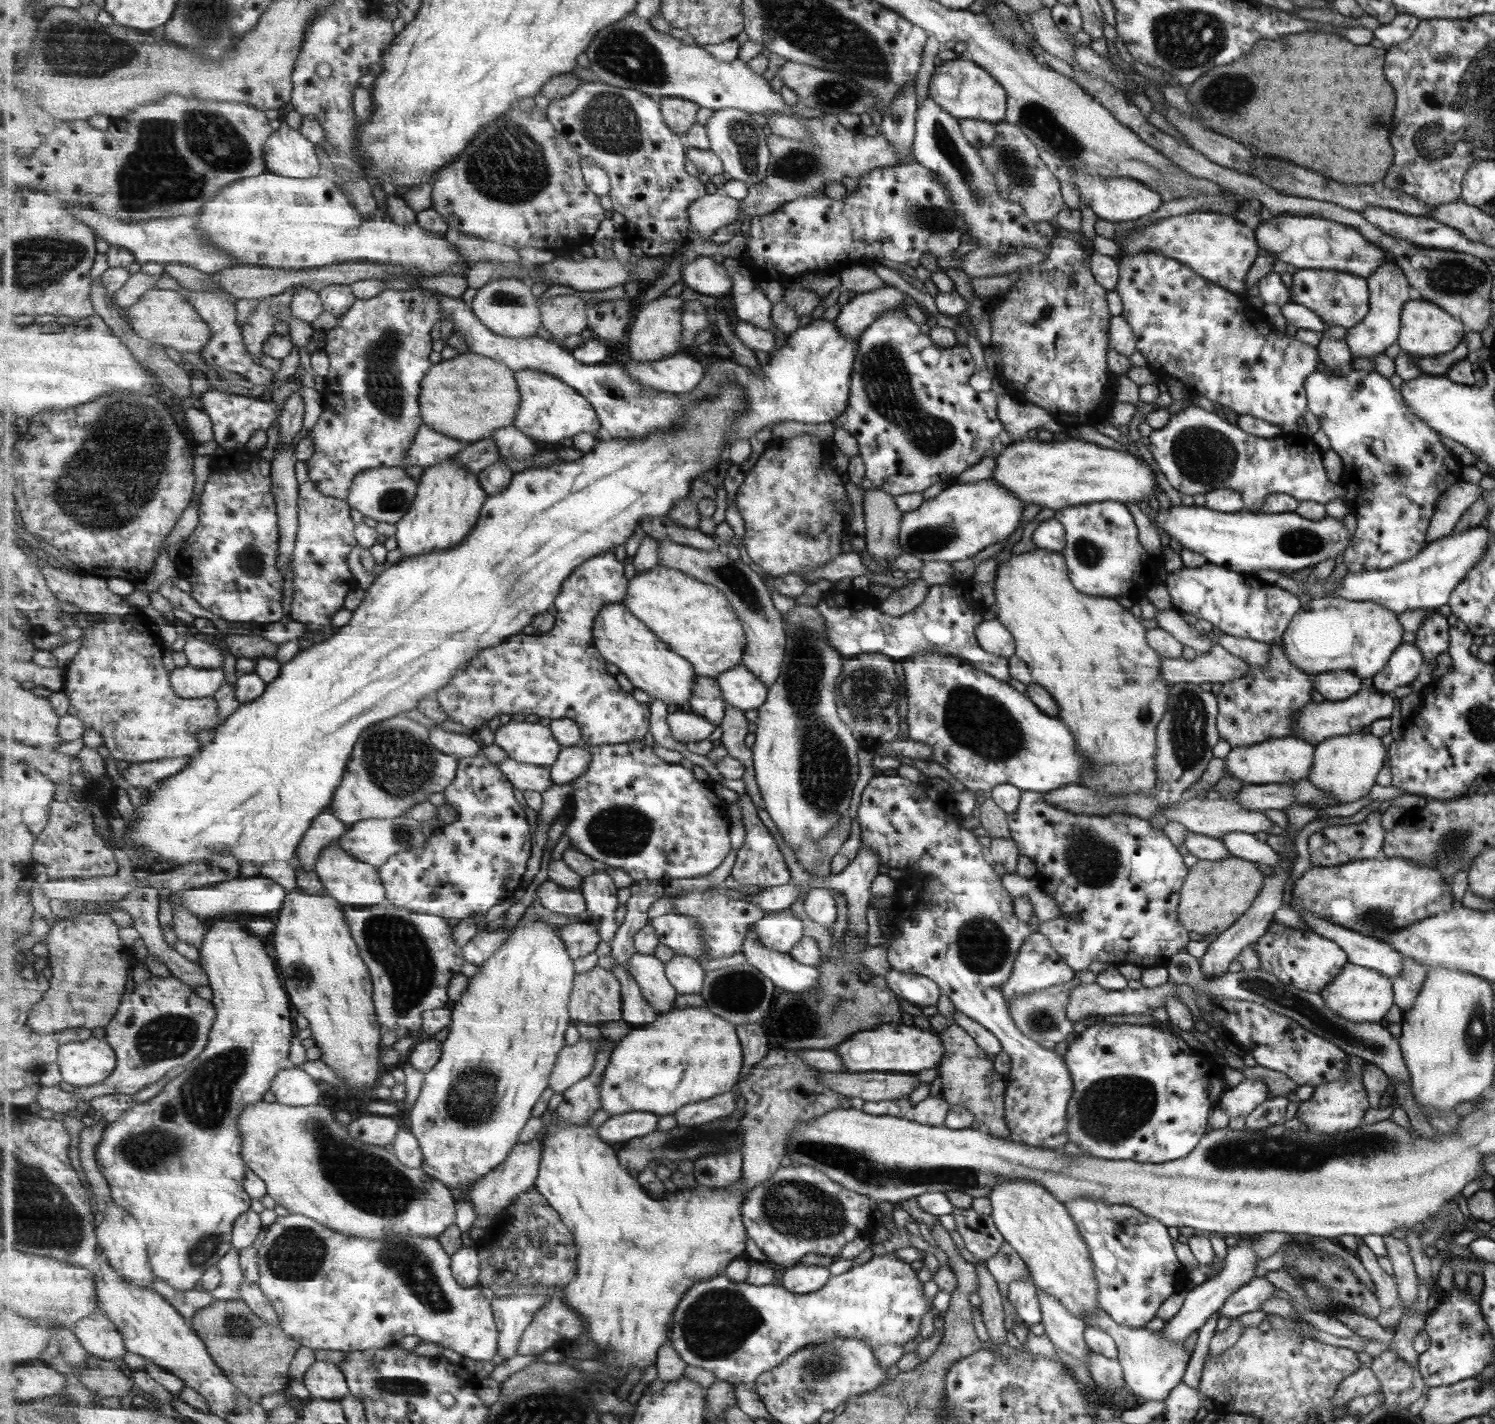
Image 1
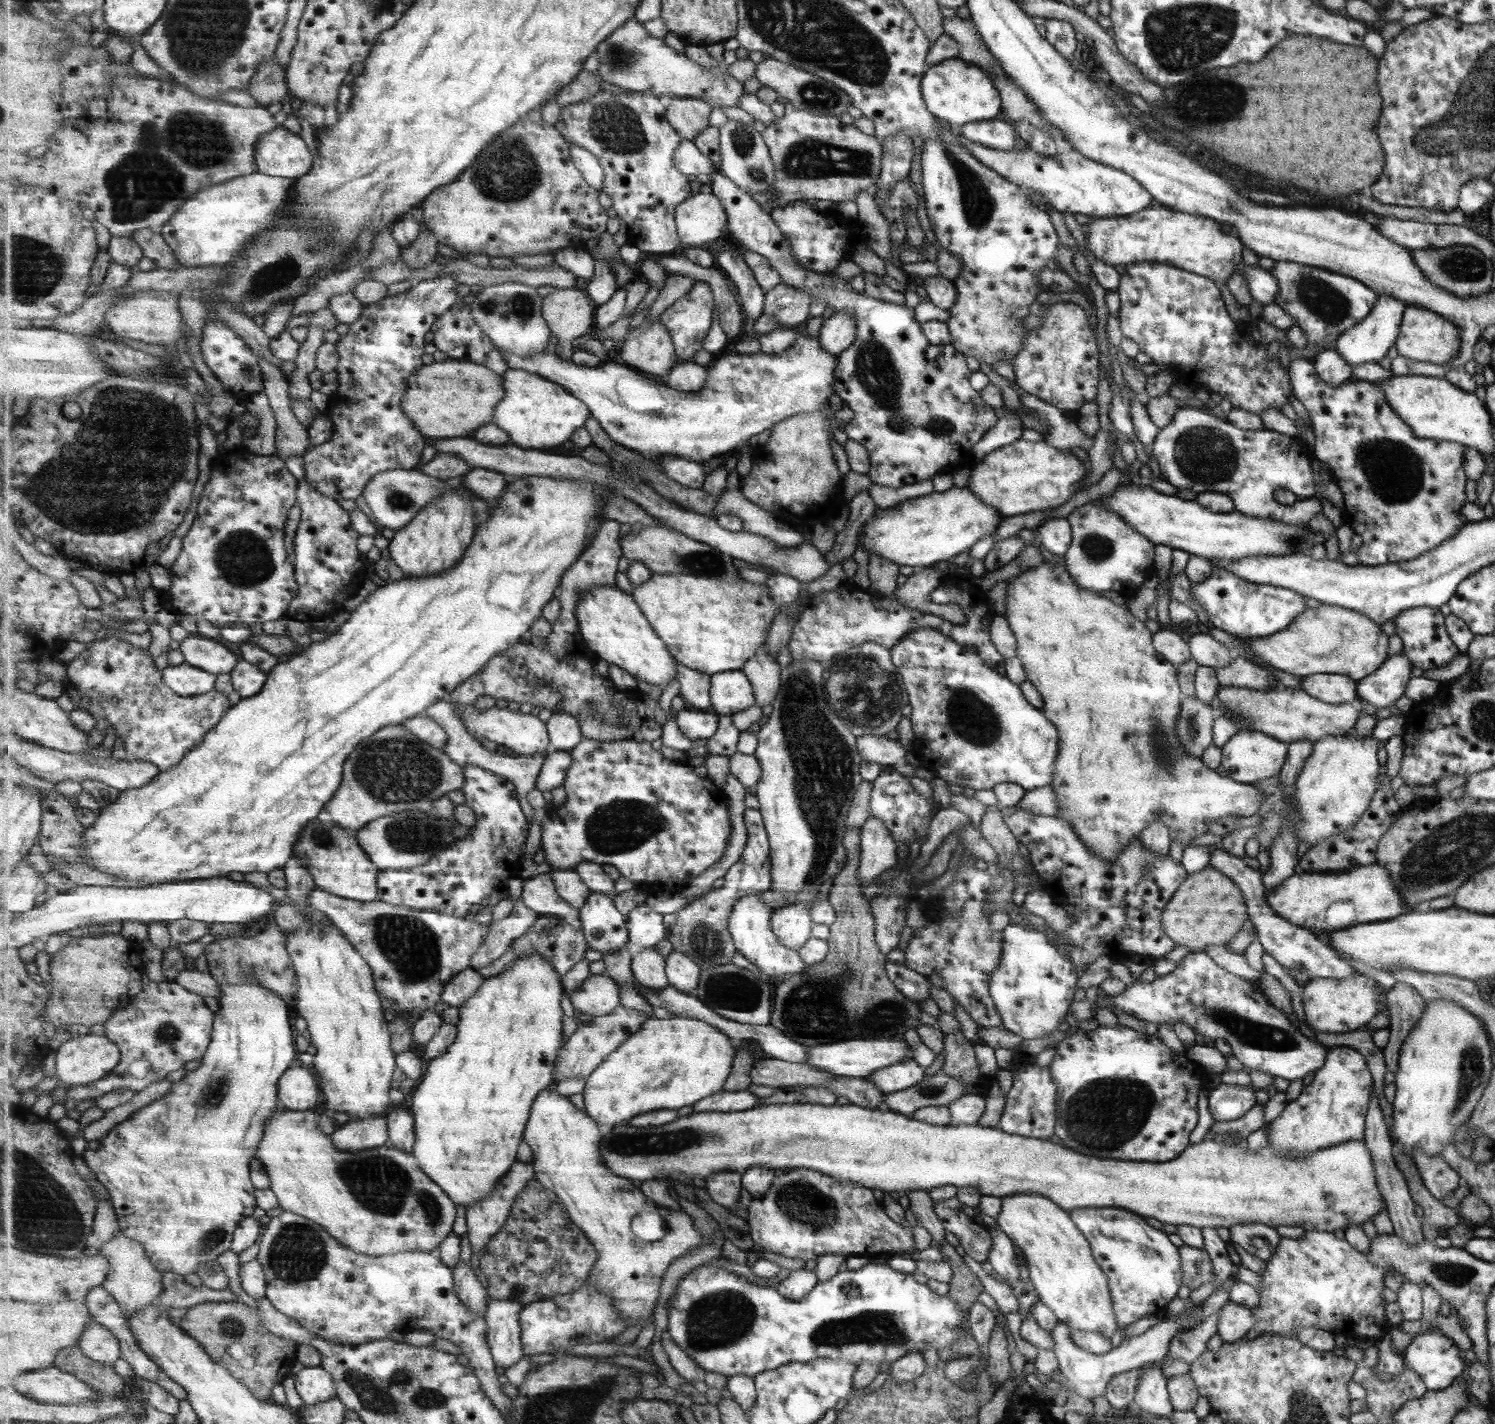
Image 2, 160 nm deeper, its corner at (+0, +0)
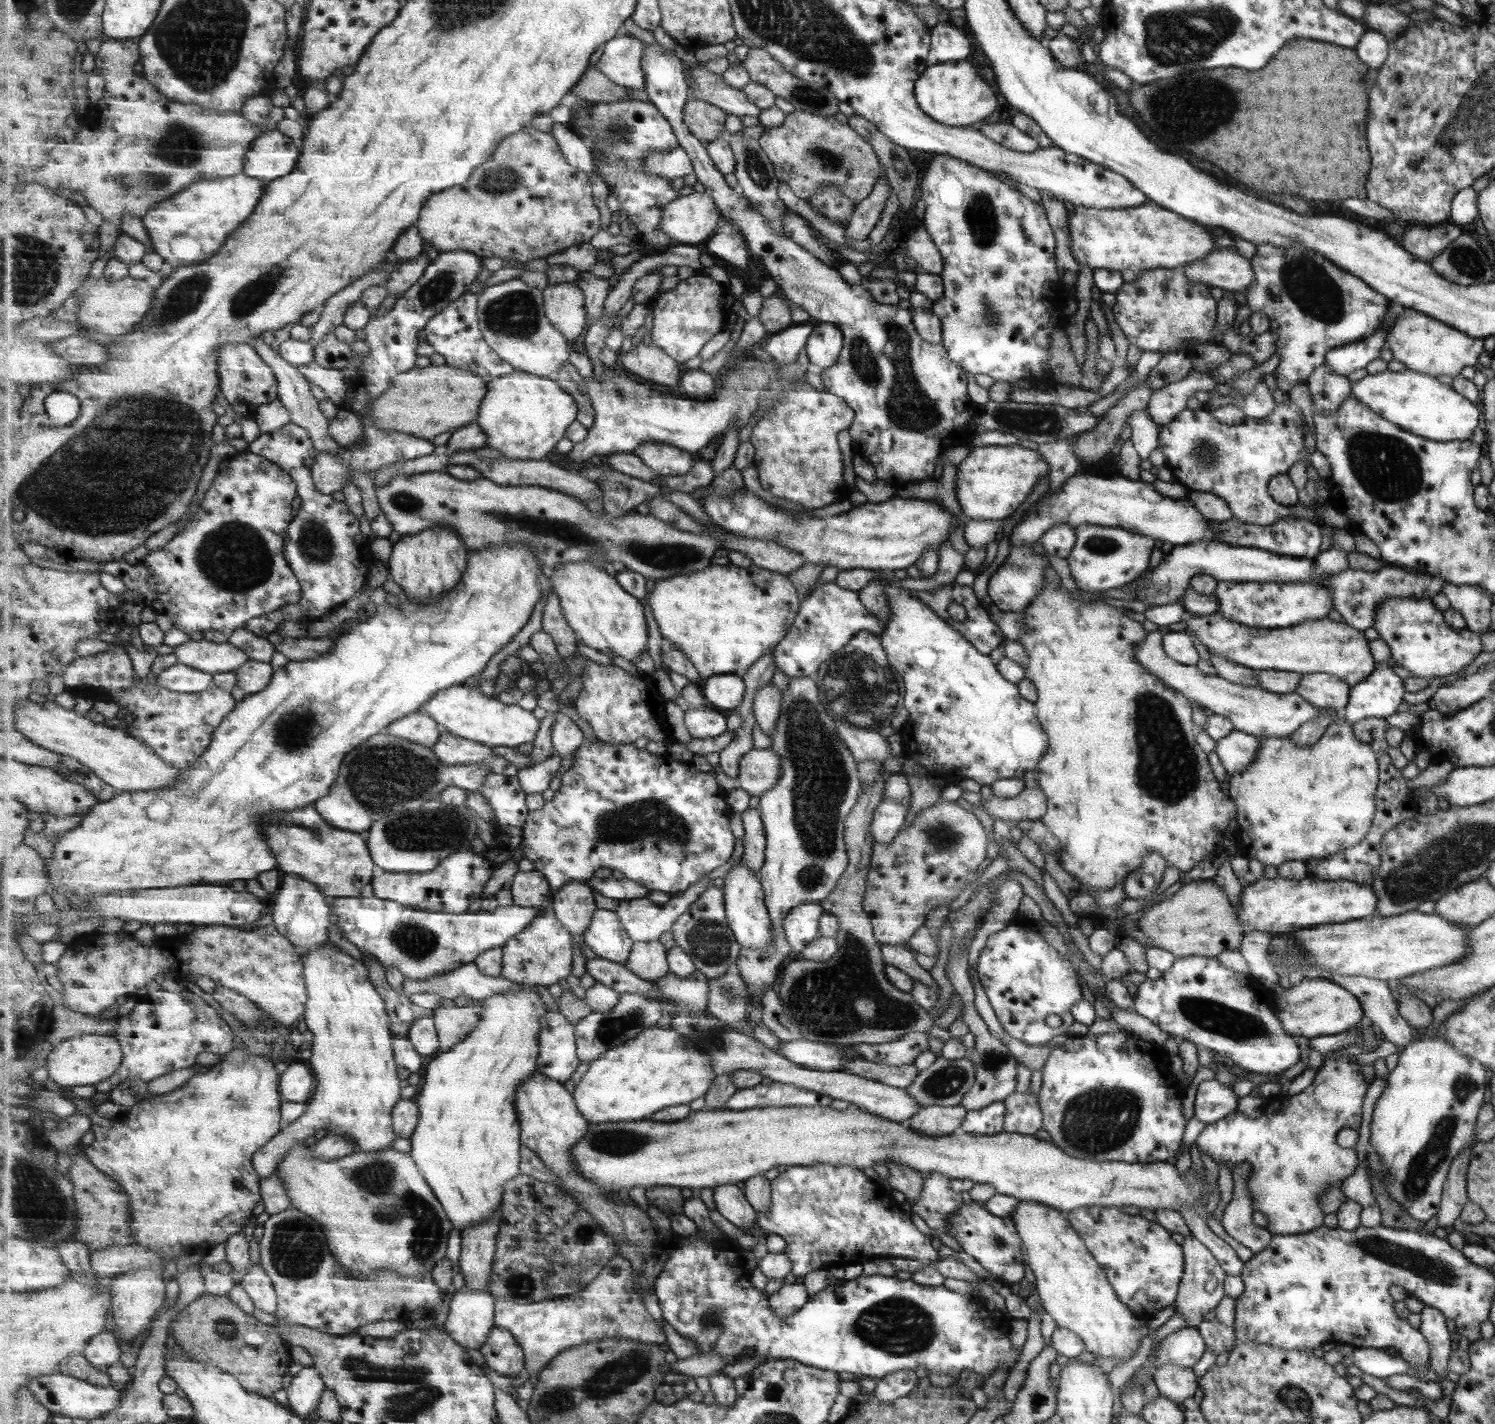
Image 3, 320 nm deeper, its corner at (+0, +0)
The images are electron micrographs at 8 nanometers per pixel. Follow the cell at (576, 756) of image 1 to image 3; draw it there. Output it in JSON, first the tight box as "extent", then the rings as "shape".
{"extent":[518,753,563,795],"shape":[[[555,753],[549,760],[537,764],[537,766],[524,767],[519,770],[518,778],[527,795],[543,794],[545,790],[549,790],[549,784],[557,776],[562,760],[563,756]]]}

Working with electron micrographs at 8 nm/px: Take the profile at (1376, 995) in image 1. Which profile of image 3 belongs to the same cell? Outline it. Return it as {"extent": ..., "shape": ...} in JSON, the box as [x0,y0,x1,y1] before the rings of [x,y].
{"extent":[1274,977,1363,1040],"shape":[[[1303,977],[1299,984],[1290,988],[1274,991],[1275,1015],[1281,1027],[1293,1040],[1297,1037],[1315,1038],[1331,1036],[1347,1031],[1359,1024],[1363,1018],[1360,1002],[1350,991],[1333,983],[1327,978]]]}

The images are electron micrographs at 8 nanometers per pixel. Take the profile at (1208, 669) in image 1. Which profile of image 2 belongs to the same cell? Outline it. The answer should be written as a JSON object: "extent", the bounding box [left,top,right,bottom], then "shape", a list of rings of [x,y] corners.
{"extent":[1215,657,1279,691],"shape":[[[1235,657],[1229,666],[1215,668],[1219,685],[1248,688],[1261,691],[1268,686],[1279,686],[1272,672],[1243,658]]]}

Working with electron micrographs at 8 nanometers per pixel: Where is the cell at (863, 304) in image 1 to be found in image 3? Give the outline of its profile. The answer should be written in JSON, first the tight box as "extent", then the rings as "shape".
{"extent":[807,323,844,369],"shape":[[[816,323],[807,337],[807,359],[819,368],[827,369],[835,362],[842,351],[844,339],[839,328],[828,323]]]}

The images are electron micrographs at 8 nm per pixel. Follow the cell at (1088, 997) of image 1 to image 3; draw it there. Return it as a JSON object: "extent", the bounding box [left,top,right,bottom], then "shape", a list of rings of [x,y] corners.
{"extent":[1132,955,1299,1074],"shape":[[[1203,955],[1176,957],[1167,971],[1162,972],[1157,980],[1145,979],[1136,988],[1132,1010],[1148,1018],[1159,1028],[1182,1040],[1187,1040],[1194,1046],[1213,1050],[1224,1058],[1230,1058],[1235,1066],[1246,1072],[1259,1074],[1281,1074],[1299,1061],[1299,1048],[1282,1029],[1275,1011],[1271,1010],[1271,998],[1265,987],[1255,984],[1250,975],[1244,975],[1225,968],[1214,958]]]}

